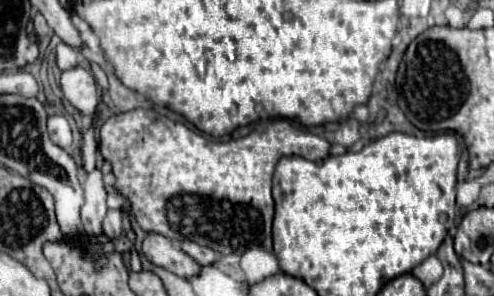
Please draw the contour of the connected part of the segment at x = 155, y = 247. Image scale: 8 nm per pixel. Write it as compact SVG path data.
M148 233L146 239L142 241L142 251L146 259L158 267L164 267L180 277L194 277L200 271L200 265L186 255L180 247L176 247L170 239L158 233Z

